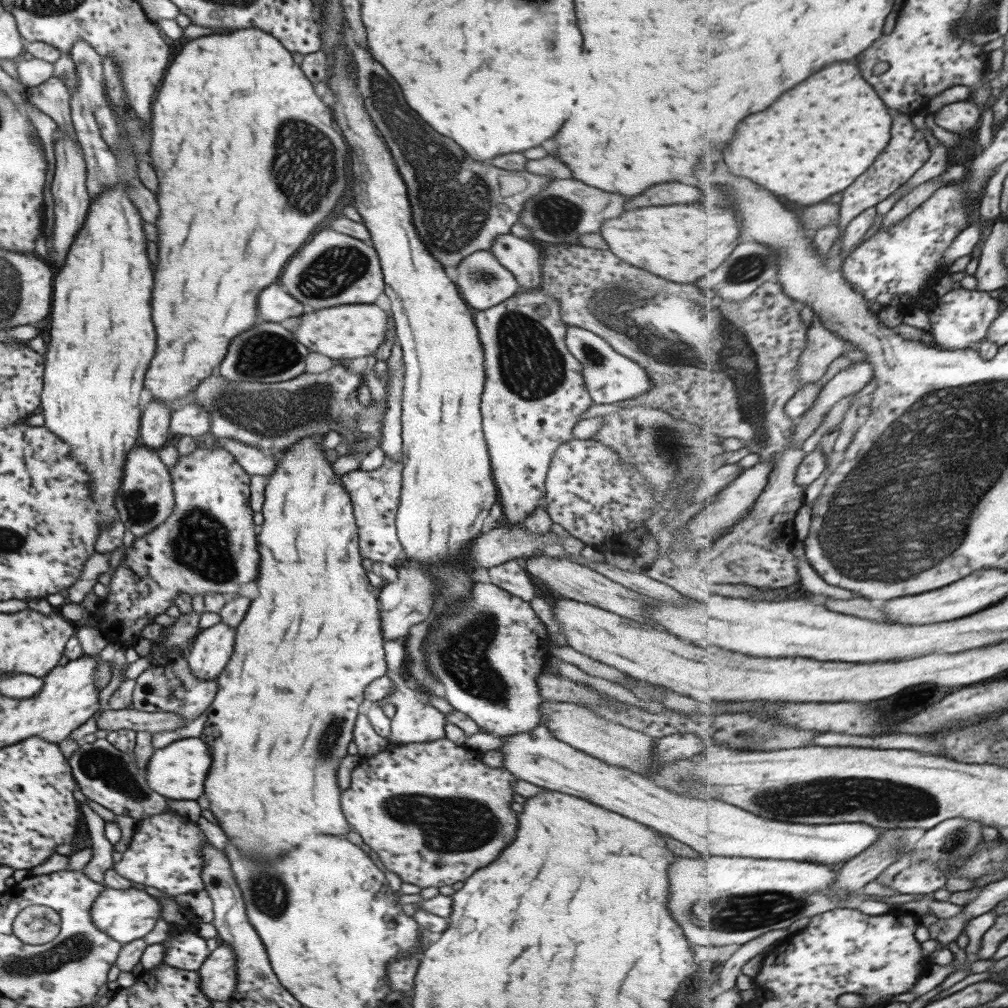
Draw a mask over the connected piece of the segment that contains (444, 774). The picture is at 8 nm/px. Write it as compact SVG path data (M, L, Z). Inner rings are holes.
M440 738L440 740L430 742L392 745L370 758L364 756L356 765L356 768L353 768L349 788L341 791L340 800L344 818L354 831L361 834L363 842L376 852L376 856L380 858L380 862L384 864L387 870L397 874L402 882L416 884L423 889L431 886L436 888L452 886L456 882L465 881L473 872L476 872L479 868L487 867L493 860L496 860L497 856L500 856L502 848L506 848L515 839L519 821L511 807L512 802L514 802L512 796L515 794L513 782L518 781L517 778L509 774L504 767L488 767L488 765L482 763L482 755L466 746L456 745L448 738Z

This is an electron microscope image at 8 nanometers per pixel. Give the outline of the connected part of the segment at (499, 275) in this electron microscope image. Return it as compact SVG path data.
M474 252L472 256L466 256L451 271L451 275L462 298L475 312L503 303L522 290L514 274L504 268L491 252Z

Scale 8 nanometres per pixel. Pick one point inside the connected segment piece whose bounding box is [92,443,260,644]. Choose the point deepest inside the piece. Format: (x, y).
(208, 543)

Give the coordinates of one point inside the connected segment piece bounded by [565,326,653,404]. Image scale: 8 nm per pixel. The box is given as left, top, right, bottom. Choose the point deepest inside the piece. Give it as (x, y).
(610, 377)

